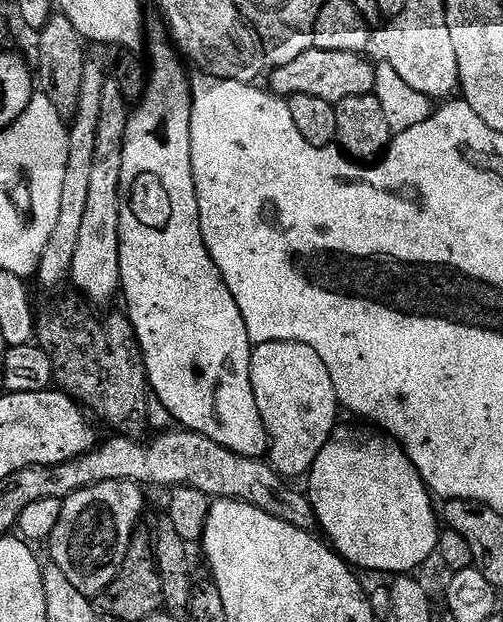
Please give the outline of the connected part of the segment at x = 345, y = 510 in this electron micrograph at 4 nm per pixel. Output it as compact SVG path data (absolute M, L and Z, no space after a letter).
M338 425L334 427L333 432L331 433L331 437L329 438L329 443L327 445L323 445L323 449L319 449L319 457L315 457L315 461L313 462L312 468L307 476L307 482L309 482L309 487L307 486L307 494L309 496L309 500L311 501L311 505L315 509L315 513L317 514L317 527L320 528L320 530L325 530L326 536L324 535L324 538L328 540L333 550L336 551L337 554L340 555L341 558L344 559L345 562L354 569L360 569L360 567L362 567L362 569L365 571L390 571L390 576L393 577L400 577L406 573L416 572L416 567L421 567L425 562L428 561L429 558L434 558L435 552L437 550L437 537L439 534L439 526L437 527L437 521L439 525L439 511L437 507L436 509L433 508L433 503L435 504L434 496L431 494L427 484L423 481L423 477L419 477L419 473L415 469L415 465L411 461L411 457L407 457L405 450L403 450L403 448L401 448L401 446L398 445L394 439L390 439L389 436L380 429L374 429L369 425L361 426L365 427L344 427L344 425Z

